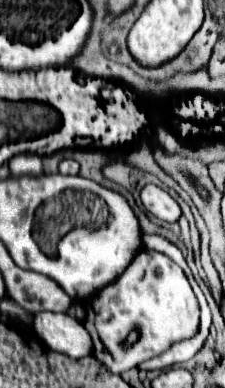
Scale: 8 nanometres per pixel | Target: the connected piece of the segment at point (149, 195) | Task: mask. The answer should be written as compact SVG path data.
M144 185L144 189L140 191L140 199L142 199L142 205L162 221L172 223L172 221L178 221L178 217L182 215L180 205L164 189L156 185Z

